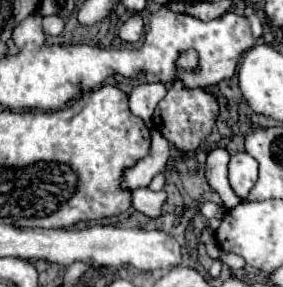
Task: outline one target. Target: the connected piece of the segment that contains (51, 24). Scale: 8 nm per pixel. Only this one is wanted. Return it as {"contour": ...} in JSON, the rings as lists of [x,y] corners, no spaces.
{"contour":[[[45,16],[42,18],[42,30],[48,36],[58,36],[64,30],[64,20],[54,18],[54,16]]]}

